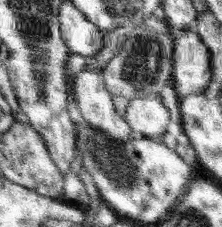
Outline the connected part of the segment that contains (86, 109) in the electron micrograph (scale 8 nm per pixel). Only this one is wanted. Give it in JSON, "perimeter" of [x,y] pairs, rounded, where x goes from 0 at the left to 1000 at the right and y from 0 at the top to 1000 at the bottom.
{"perimeter":[[[392,251],[392,291],[356,317],[324,366],[315,401],[333,414],[374,529],[410,564],[468,581],[505,621],[563,630],[590,617],[595,568],[581,542],[518,476],[505,414],[482,396],[464,352],[464,291],[428,291],[419,251]]]}

